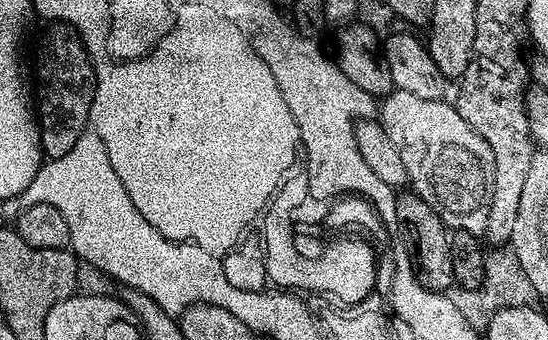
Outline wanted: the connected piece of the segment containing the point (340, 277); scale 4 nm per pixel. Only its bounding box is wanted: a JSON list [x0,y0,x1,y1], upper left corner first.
[260,208,374,304]

